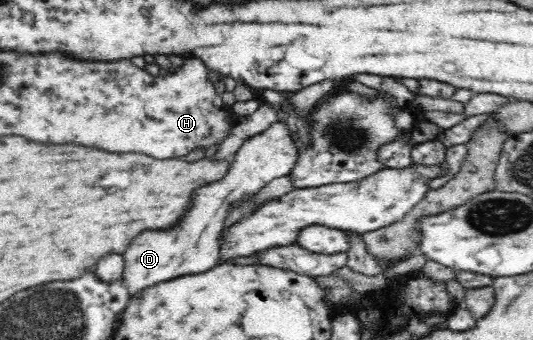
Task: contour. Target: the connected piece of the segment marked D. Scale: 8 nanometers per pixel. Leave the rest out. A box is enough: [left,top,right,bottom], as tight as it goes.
[123,119,301,296]

